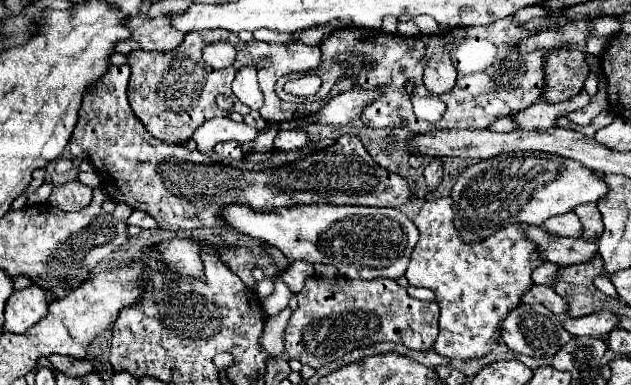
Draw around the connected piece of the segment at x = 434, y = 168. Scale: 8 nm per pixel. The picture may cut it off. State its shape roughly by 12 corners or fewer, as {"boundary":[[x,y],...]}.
{"boundary":[[440,158],[424,168],[424,178],[428,190],[440,184],[442,168]]}

